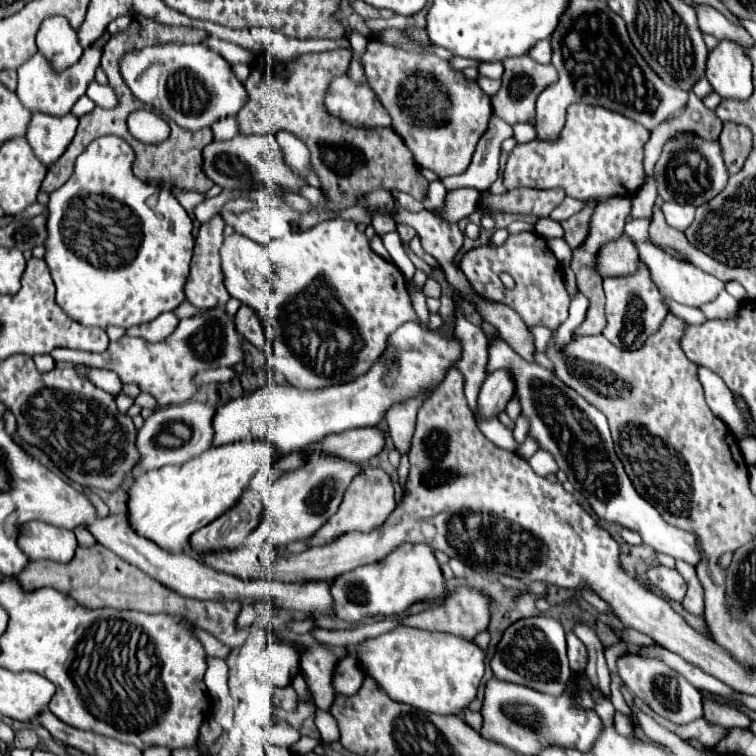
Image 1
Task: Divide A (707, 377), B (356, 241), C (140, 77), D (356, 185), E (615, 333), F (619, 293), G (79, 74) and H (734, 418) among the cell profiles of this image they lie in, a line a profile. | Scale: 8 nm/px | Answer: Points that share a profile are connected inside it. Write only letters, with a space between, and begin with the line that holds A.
A H
B
C
D
E F
G

